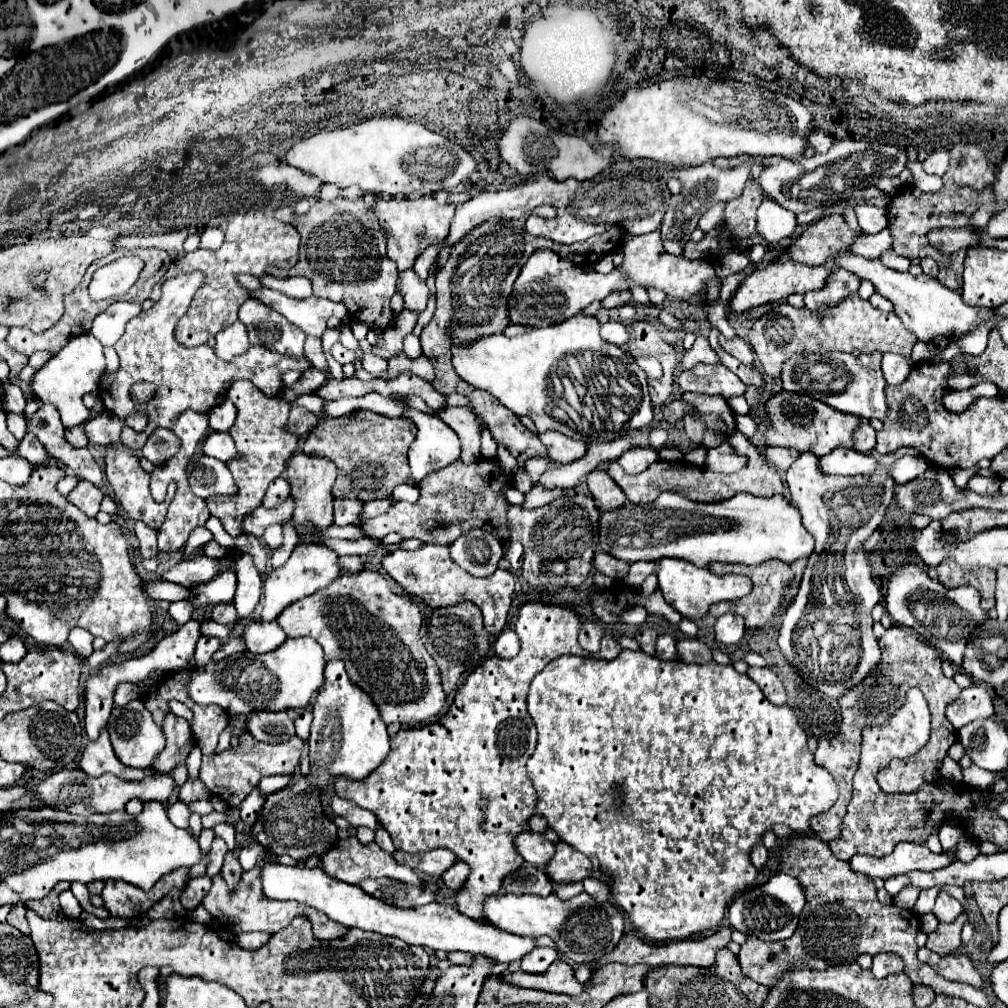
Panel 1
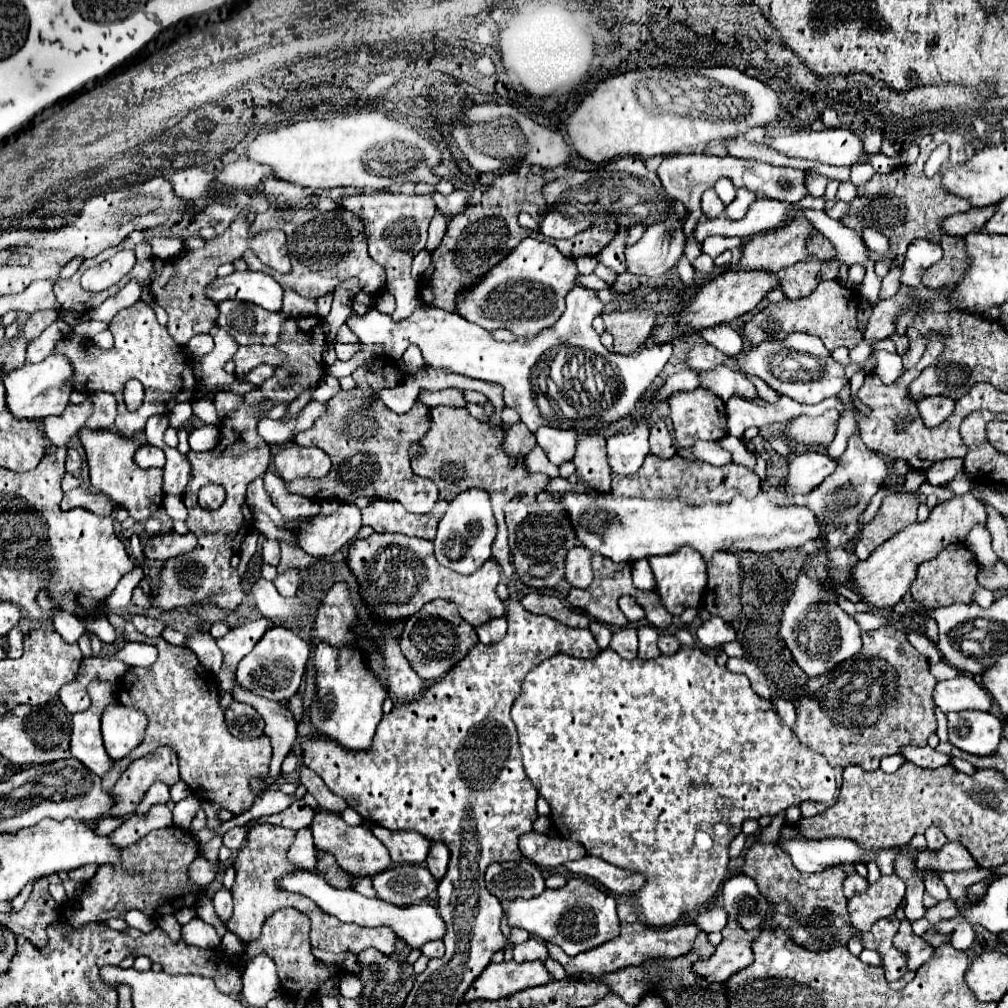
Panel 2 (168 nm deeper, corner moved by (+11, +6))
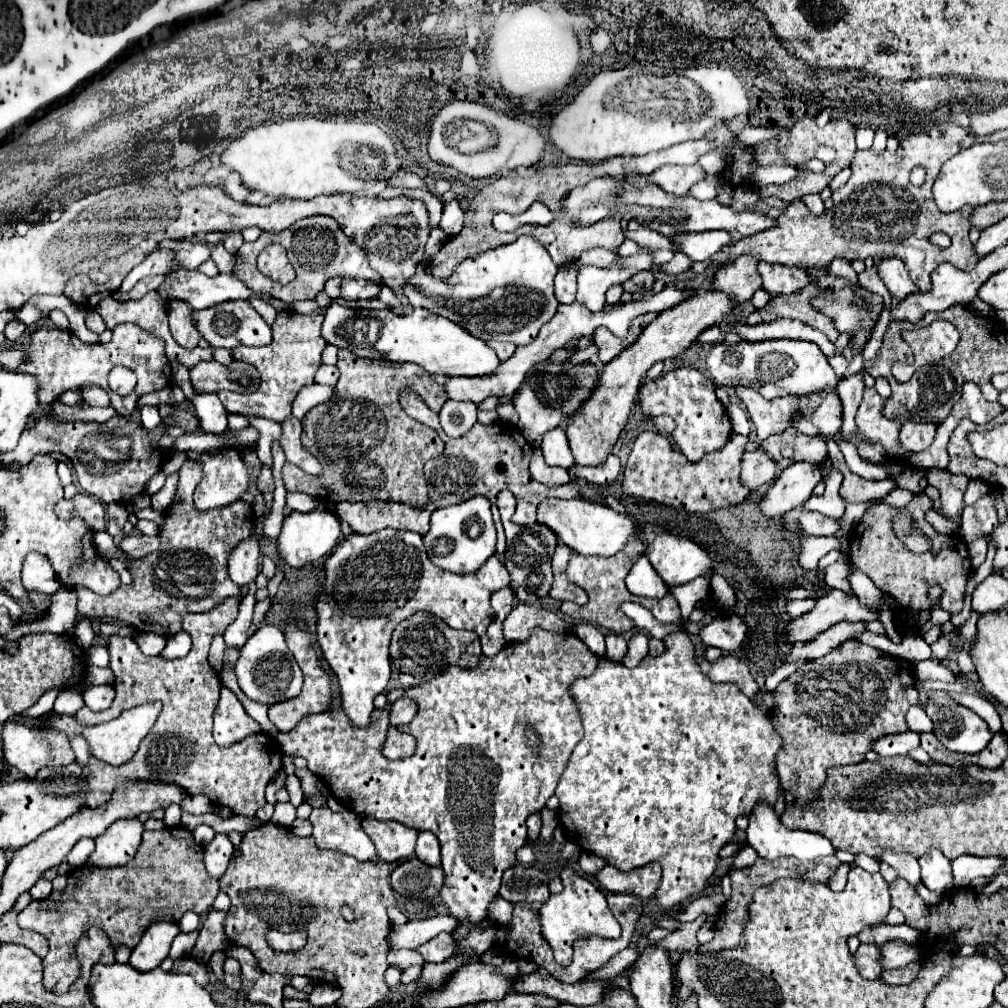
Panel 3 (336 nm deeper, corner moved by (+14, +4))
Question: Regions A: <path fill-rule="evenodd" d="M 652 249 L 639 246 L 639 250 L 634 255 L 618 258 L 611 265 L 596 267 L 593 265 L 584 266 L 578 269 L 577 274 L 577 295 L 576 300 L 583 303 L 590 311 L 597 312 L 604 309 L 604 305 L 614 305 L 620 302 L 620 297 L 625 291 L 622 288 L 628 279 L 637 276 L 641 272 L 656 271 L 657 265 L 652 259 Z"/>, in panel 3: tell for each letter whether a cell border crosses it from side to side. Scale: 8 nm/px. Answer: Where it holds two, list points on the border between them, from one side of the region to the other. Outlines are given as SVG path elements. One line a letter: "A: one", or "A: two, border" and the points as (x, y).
A: two, border (621, 284), (614, 284), (605, 292), (604, 304)

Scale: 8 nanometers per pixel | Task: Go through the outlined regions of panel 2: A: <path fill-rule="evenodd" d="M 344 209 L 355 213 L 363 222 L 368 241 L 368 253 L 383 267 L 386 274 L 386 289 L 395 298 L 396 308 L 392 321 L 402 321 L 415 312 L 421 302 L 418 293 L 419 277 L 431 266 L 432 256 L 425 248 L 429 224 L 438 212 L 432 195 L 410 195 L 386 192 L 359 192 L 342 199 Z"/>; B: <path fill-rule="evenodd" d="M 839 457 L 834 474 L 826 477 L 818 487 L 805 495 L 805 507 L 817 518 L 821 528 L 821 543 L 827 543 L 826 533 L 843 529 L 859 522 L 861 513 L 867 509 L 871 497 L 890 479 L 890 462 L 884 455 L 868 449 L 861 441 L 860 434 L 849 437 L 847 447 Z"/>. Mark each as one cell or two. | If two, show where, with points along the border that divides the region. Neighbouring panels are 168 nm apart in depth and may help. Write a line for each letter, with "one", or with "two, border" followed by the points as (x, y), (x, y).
A: two, border (423, 249), (411, 261), (410, 273), (414, 277)
B: one

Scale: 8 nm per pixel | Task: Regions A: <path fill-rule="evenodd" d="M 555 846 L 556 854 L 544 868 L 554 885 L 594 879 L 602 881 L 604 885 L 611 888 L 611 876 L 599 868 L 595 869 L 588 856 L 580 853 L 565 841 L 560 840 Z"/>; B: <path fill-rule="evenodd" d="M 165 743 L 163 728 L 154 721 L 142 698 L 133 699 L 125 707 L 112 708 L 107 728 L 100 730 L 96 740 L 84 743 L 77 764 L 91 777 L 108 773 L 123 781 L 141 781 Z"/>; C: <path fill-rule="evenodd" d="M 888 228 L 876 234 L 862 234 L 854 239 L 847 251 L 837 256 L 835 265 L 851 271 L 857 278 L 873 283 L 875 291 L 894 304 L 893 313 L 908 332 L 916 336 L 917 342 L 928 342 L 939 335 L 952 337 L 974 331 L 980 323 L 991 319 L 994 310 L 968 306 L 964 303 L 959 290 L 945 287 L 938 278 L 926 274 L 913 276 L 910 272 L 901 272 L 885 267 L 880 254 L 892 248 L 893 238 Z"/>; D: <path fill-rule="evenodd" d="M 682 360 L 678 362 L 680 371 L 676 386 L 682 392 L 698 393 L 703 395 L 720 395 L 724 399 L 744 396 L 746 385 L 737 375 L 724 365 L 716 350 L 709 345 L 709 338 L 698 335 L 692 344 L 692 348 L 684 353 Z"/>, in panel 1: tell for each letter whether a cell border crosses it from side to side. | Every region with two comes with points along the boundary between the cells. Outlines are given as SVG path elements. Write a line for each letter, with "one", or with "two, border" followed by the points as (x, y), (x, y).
A: one
B: two, border (107, 728), (113, 753), (119, 760), (128, 766), (142, 768), (145, 771)
C: two, border (847, 250), (864, 258), (879, 258)
D: two, border (720, 363), (698, 363), (689, 370), (680, 372)

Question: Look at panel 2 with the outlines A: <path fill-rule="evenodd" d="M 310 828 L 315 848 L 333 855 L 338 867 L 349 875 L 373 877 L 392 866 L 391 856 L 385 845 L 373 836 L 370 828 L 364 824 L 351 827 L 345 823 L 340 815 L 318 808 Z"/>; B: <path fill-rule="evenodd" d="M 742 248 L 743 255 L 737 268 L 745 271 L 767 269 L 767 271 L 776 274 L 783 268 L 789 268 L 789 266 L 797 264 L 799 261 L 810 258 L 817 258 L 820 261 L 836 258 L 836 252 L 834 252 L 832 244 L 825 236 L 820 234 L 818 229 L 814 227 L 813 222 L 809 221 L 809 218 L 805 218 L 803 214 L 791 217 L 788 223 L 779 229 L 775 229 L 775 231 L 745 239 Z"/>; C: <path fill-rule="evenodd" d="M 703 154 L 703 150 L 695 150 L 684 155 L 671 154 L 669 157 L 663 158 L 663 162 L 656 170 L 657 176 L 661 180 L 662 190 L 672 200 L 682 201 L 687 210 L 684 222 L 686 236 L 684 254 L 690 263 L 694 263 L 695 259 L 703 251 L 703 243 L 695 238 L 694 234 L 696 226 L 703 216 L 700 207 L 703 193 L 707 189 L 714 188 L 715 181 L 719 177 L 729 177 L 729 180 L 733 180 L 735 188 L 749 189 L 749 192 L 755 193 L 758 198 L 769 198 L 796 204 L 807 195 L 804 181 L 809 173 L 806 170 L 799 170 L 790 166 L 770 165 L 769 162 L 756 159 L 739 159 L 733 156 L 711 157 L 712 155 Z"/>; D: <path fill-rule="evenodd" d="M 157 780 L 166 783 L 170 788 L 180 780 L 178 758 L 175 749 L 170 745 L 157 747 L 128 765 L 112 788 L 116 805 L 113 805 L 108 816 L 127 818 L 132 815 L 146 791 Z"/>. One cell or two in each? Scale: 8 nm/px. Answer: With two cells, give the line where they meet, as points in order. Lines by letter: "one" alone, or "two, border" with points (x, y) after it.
A: one
B: two, border (819, 234), (814, 235), (807, 242), (810, 257)
C: one
D: one

